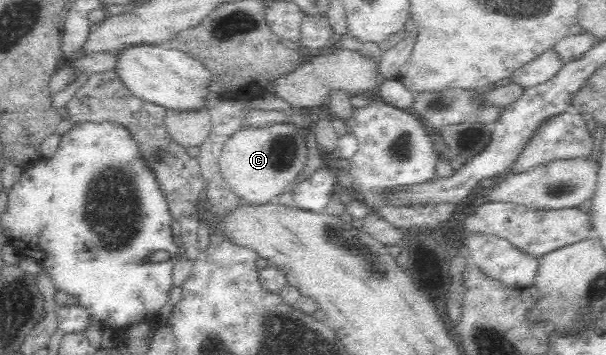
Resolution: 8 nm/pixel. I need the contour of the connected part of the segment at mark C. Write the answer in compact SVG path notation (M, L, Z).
M275 123L274 125L262 129L242 129L234 133L219 157L220 171L224 183L230 188L233 194L236 194L244 202L252 205L268 204L278 200L278 197L284 193L284 189L298 177L298 174L307 161L306 138L300 135L292 124Z

